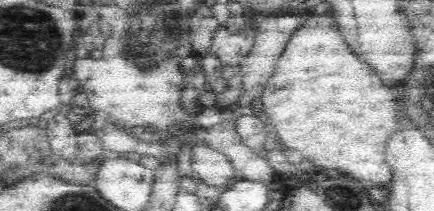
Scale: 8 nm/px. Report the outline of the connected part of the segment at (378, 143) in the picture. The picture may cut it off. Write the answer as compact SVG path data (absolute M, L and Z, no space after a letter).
M309 16L297 28L275 66L275 74L265 84L263 112L271 120L271 132L279 142L301 152L303 158L311 160L315 166L339 170L355 180L373 182L374 187L388 188L392 172L385 162L385 146L389 142L389 130L397 126L397 106L389 88L377 82L377 74L373 74L365 62L353 58L353 52L345 46L331 16Z

